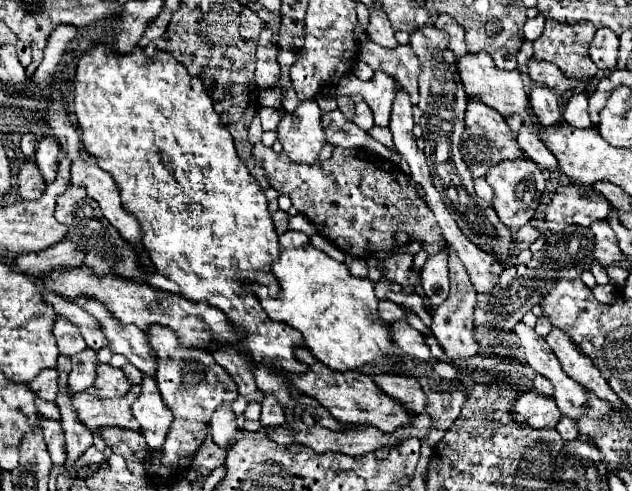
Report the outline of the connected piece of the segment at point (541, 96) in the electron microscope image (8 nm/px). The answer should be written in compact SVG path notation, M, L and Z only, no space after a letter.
M533 87L533 91L529 93L531 99L531 107L535 111L535 115L541 119L541 123L545 125L555 125L561 121L559 115L559 97L547 89L547 87Z

